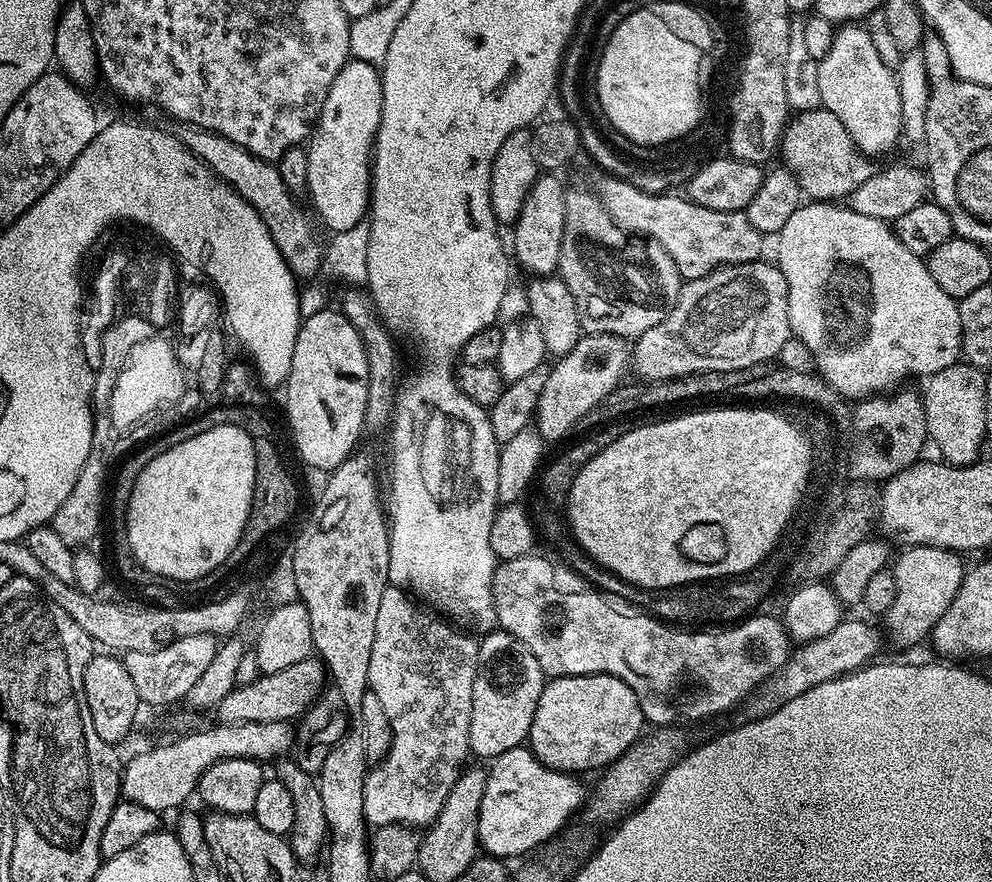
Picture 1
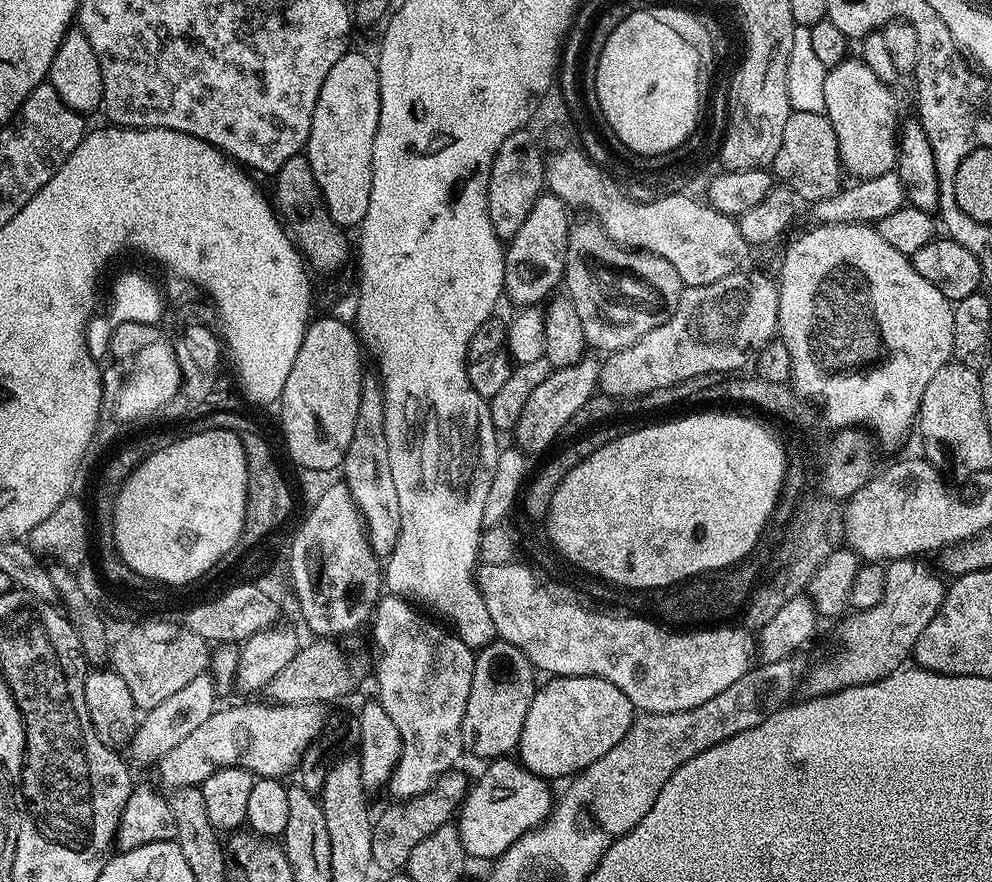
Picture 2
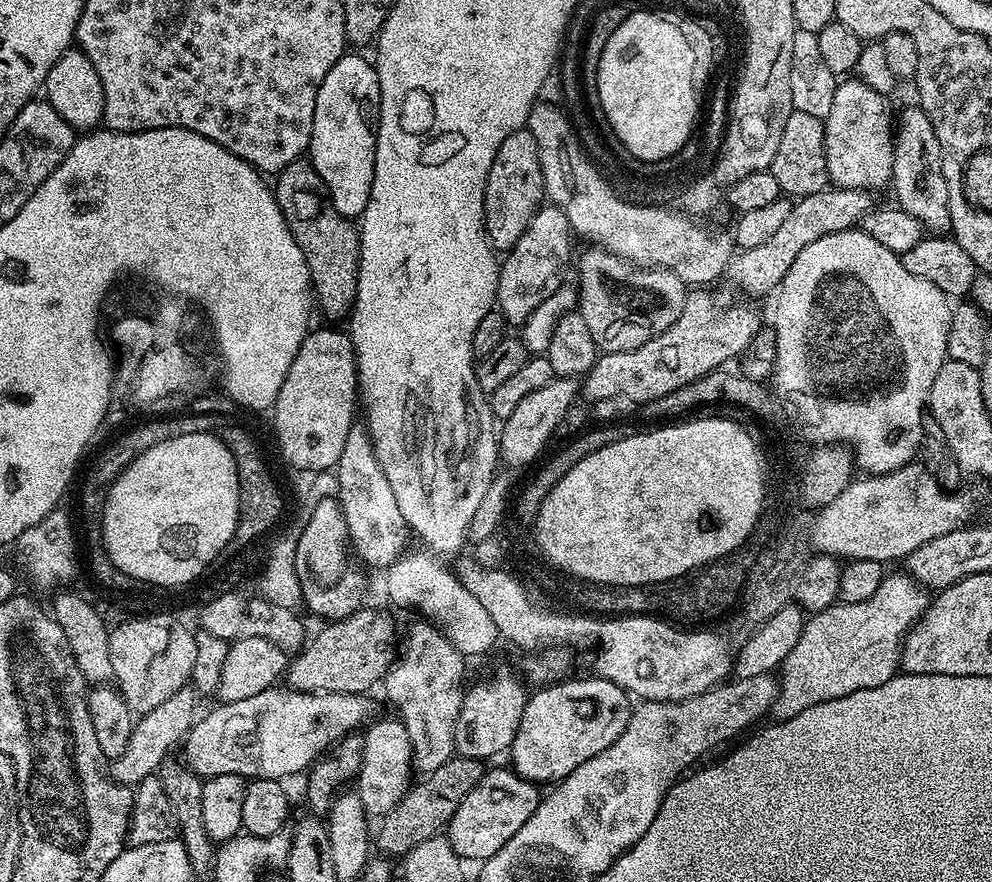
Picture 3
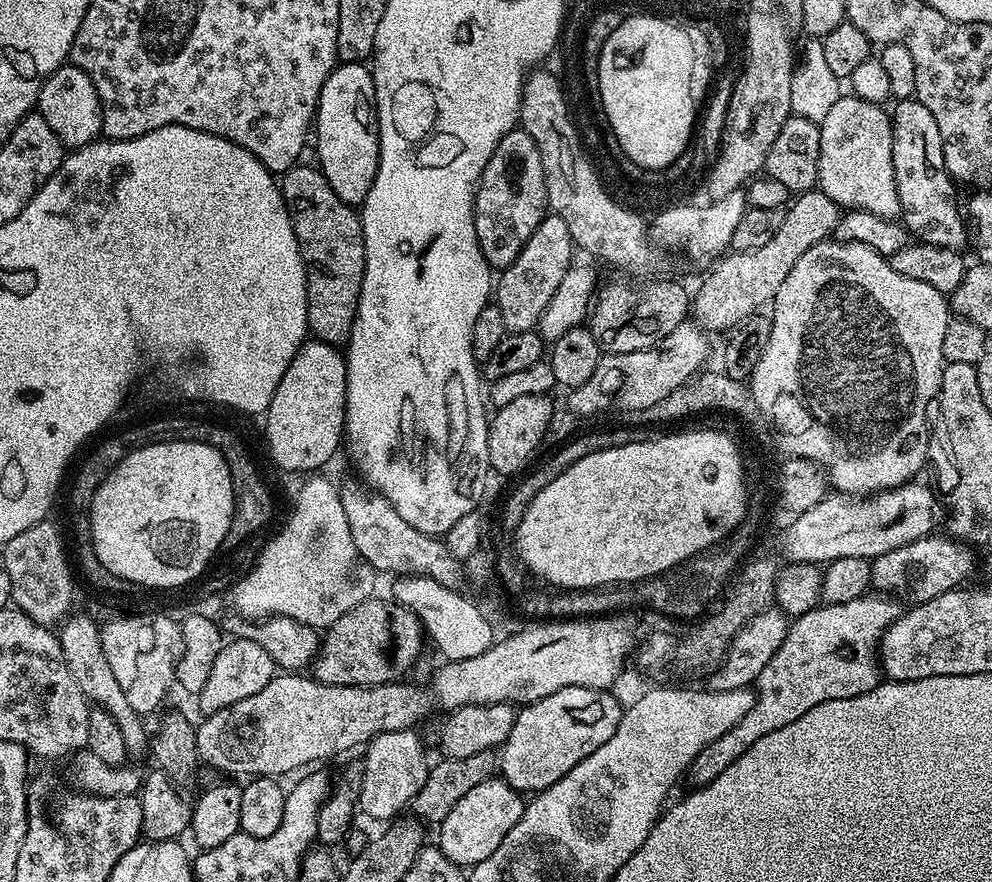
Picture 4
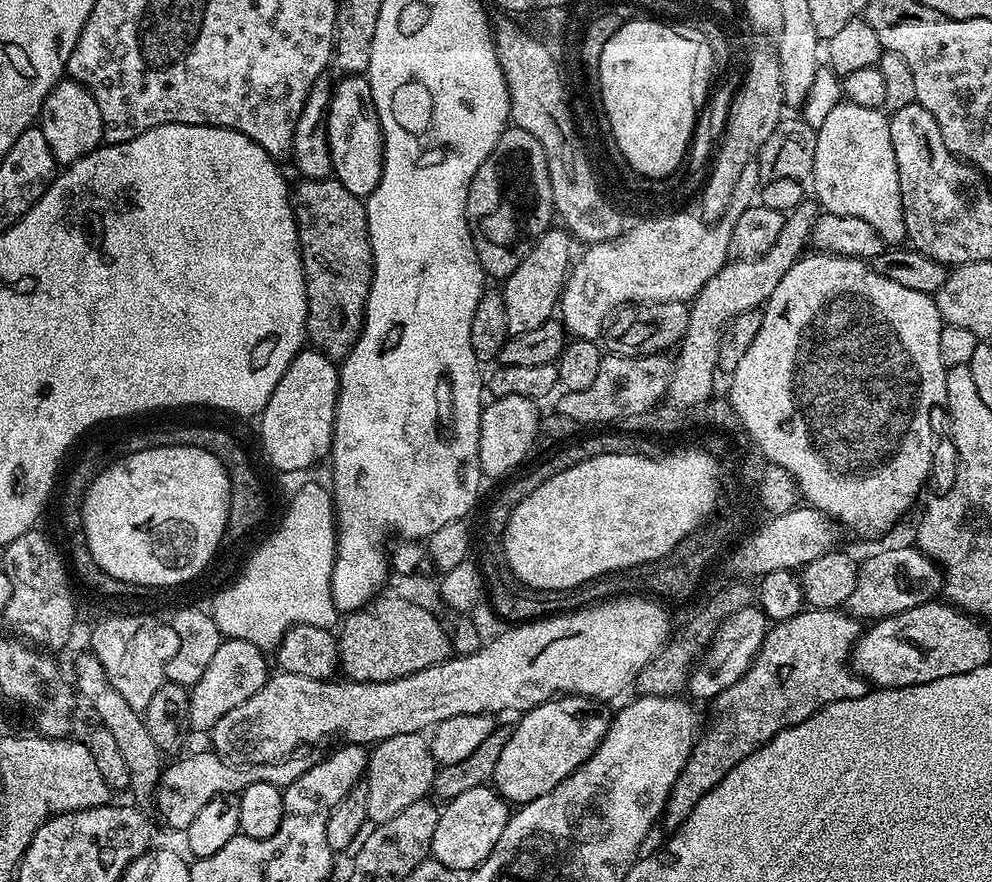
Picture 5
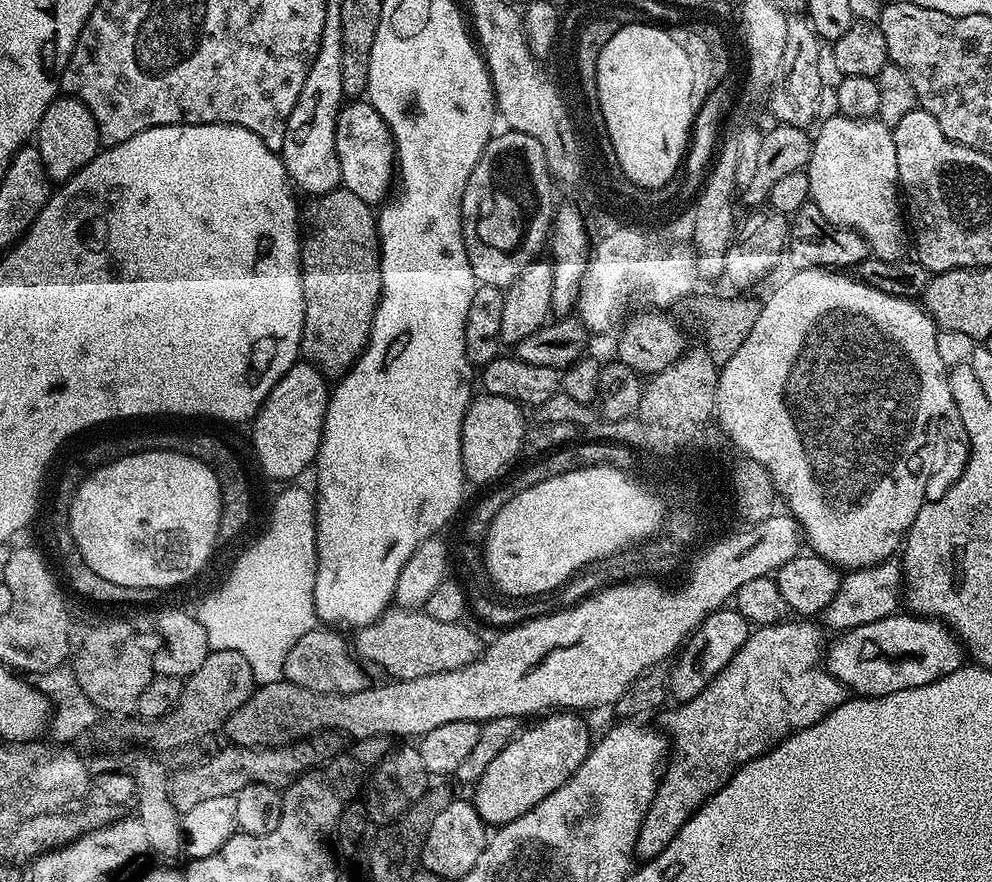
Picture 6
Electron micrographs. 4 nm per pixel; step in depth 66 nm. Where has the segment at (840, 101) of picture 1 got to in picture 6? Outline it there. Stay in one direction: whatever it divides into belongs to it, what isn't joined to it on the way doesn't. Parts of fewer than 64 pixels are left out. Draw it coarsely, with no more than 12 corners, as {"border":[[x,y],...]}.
{"border":[[839,114],[815,133],[811,201],[907,255],[892,128]]}

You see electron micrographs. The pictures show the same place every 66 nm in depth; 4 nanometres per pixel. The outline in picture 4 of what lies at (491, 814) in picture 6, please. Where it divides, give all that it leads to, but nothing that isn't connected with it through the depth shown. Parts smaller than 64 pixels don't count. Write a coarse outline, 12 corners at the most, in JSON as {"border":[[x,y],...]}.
{"border":[[566,686],[516,713],[498,772],[521,794],[610,742],[622,704]]}

